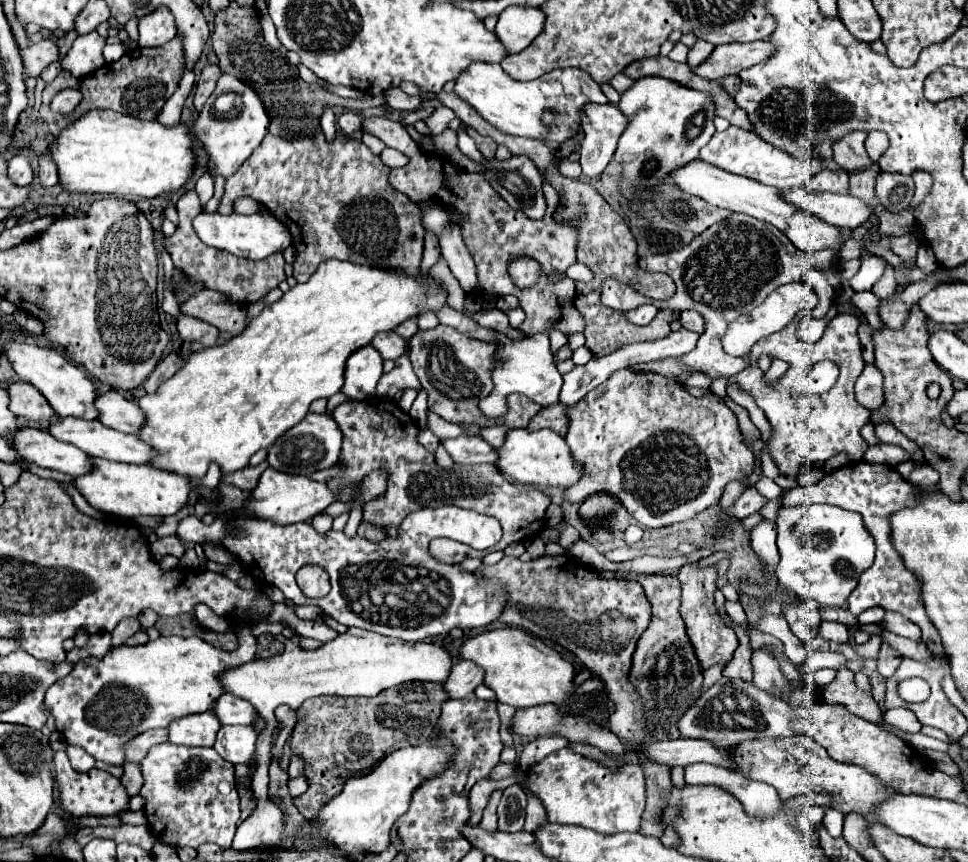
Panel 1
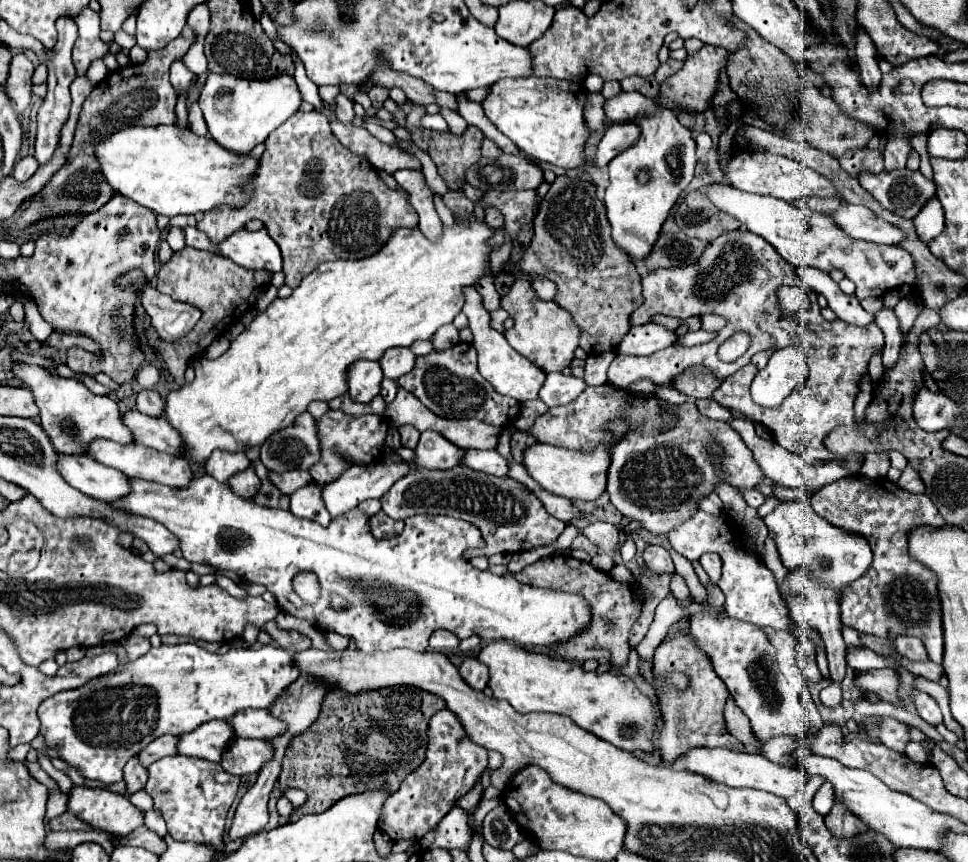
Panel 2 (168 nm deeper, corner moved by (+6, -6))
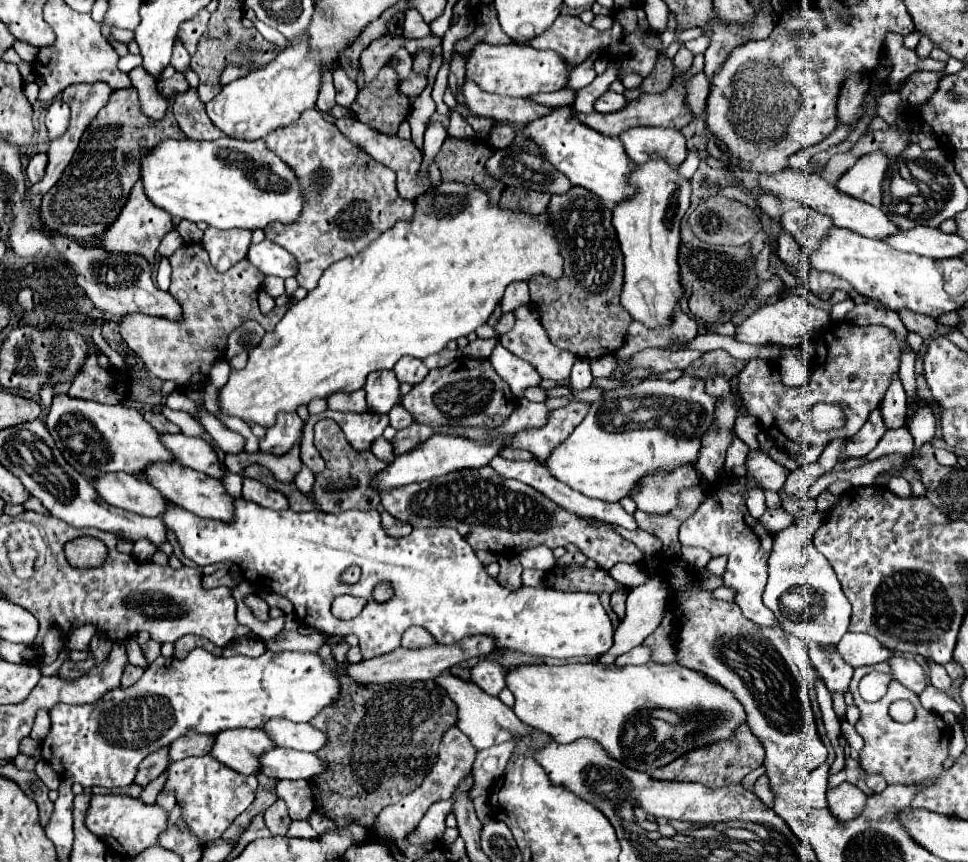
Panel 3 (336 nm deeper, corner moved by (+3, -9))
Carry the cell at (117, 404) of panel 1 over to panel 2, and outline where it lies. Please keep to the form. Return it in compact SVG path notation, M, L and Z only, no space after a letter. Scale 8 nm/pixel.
M139 411L125 413L125 425L133 429L135 443L159 449L169 455L179 455L183 447L181 435L163 419L155 419L149 415L141 415Z

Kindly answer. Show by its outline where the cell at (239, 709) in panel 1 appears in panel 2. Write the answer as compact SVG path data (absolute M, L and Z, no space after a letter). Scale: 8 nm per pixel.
M247 709L245 713L237 713L237 717L229 719L237 737L245 739L275 739L287 731L283 719L273 717L265 709Z

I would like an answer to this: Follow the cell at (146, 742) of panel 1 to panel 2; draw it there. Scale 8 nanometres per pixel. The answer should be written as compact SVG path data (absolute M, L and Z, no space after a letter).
M165 735L165 737L159 737L157 741L153 741L149 747L145 747L141 753L139 753L139 759L145 767L149 767L151 763L167 757L167 755L177 755L177 743L179 743L179 737L173 737L173 735Z

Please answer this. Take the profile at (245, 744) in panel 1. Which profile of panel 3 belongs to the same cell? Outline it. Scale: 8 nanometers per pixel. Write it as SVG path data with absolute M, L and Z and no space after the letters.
M272 748L260 756L260 772L278 780L308 780L324 768L326 764L318 756L290 748Z

